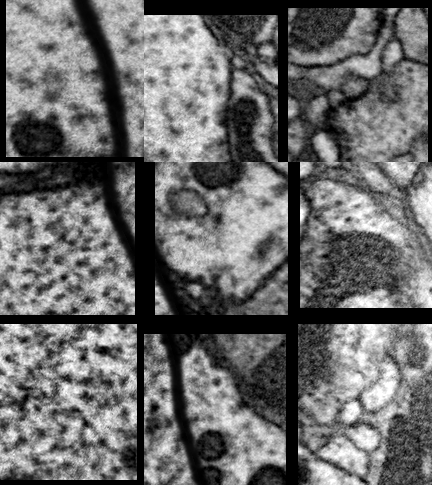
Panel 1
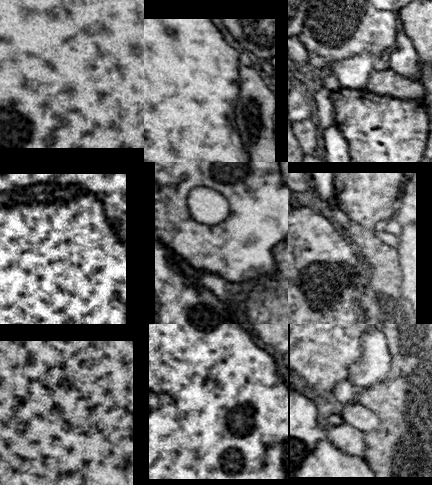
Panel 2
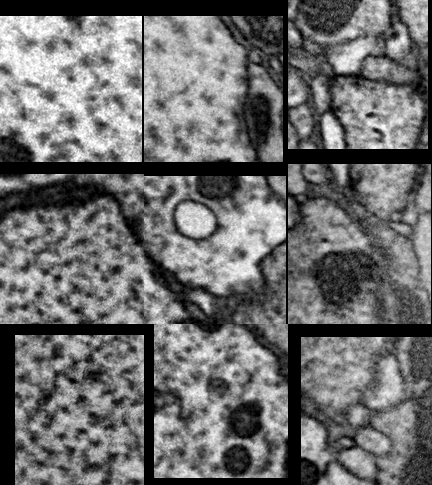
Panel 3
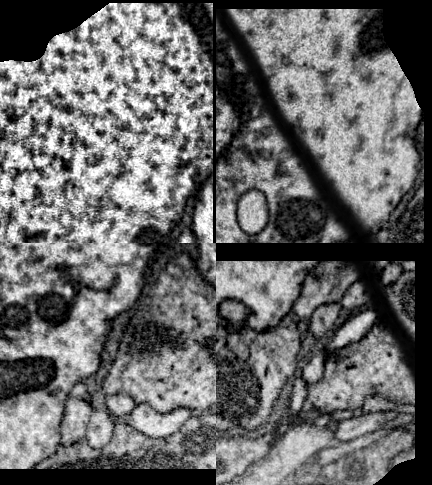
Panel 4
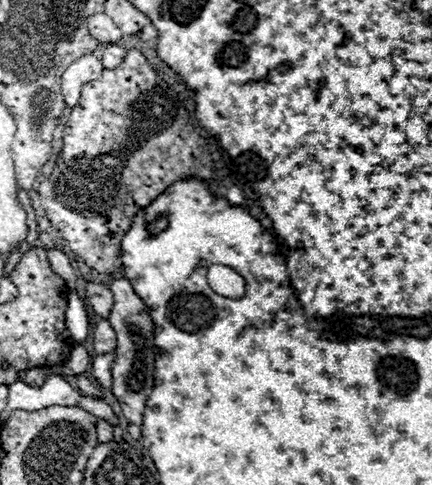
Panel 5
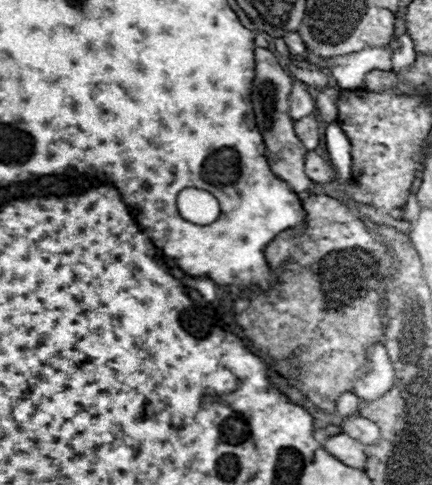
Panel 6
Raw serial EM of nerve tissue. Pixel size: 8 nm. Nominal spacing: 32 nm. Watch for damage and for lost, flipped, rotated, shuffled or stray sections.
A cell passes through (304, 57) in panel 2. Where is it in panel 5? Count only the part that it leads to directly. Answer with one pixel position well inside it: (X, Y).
(104, 432)

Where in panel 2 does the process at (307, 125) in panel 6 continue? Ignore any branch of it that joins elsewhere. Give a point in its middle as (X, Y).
(306, 132)

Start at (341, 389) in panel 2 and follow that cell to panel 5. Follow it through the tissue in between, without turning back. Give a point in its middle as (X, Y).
(113, 54)

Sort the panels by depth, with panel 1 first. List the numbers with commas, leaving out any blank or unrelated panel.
1, 5, 4, 6, 3, 2

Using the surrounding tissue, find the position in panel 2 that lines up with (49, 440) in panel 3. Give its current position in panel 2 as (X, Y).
(23, 447)

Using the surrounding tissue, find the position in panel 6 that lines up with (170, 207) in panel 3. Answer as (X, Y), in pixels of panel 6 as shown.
(173, 193)

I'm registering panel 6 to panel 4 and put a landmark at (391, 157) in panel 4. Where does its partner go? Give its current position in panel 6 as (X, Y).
(191, 7)

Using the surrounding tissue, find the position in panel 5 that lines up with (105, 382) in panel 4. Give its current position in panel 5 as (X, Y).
(141, 57)

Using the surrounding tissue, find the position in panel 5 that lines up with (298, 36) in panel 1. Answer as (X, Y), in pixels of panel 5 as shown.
(79, 438)

